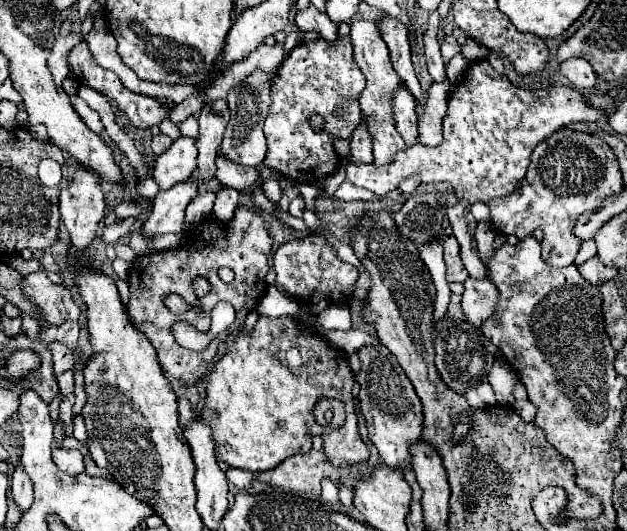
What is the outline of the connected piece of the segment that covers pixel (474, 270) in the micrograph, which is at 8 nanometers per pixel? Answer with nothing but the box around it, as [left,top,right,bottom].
[446,195,486,279]

